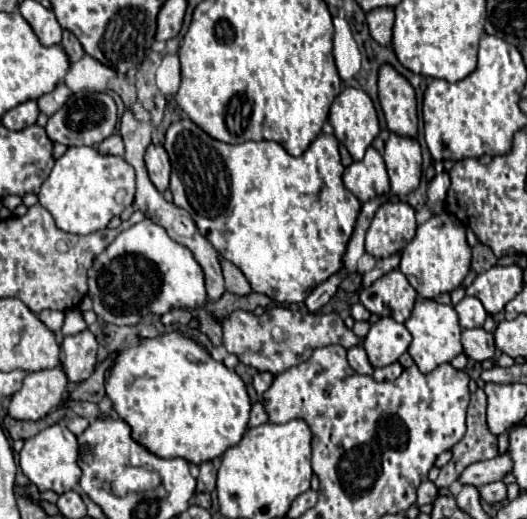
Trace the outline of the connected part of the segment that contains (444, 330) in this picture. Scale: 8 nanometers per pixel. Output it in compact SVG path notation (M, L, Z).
M417 298L415 306L411 310L411 316L405 320L405 328L413 336L413 342L407 352L411 354L413 362L417 364L417 368L423 374L429 374L433 368L437 368L443 362L451 362L457 354L463 352L463 346L459 340L461 326L457 322L457 314L455 314L453 306L445 306L435 300L427 300L427 298Z

